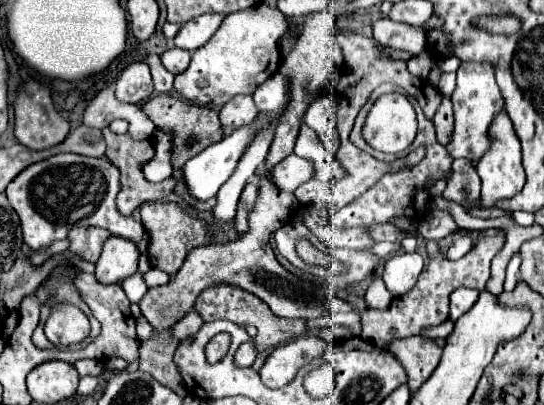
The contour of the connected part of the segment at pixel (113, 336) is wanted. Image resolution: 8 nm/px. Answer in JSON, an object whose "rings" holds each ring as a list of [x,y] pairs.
{"rings":[[[78,273],[74,283],[76,283],[78,291],[82,293],[84,301],[88,303],[88,307],[92,309],[94,317],[98,317],[98,321],[102,325],[102,331],[82,351],[60,351],[60,349],[54,349],[54,351],[50,351],[48,361],[54,361],[54,359],[68,361],[68,363],[74,363],[78,359],[100,359],[100,361],[104,361],[104,359],[114,357],[114,355],[126,359],[128,363],[138,359],[138,339],[136,339],[136,329],[134,329],[134,317],[132,317],[130,311],[118,311],[118,287],[102,285],[100,281],[96,281],[94,275],[88,275],[88,273]]]}

